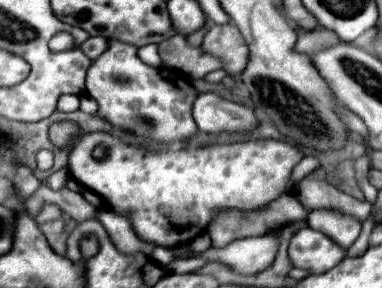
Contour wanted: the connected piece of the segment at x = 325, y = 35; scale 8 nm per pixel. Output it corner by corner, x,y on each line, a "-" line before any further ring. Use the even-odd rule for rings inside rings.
320,28
318,32
306,32
306,34
298,36
298,42
296,42
294,48
298,48
298,52
302,52
302,54
310,54
312,56
314,52
326,48
328,44
332,46
336,40
338,40
336,34
332,34
326,28

